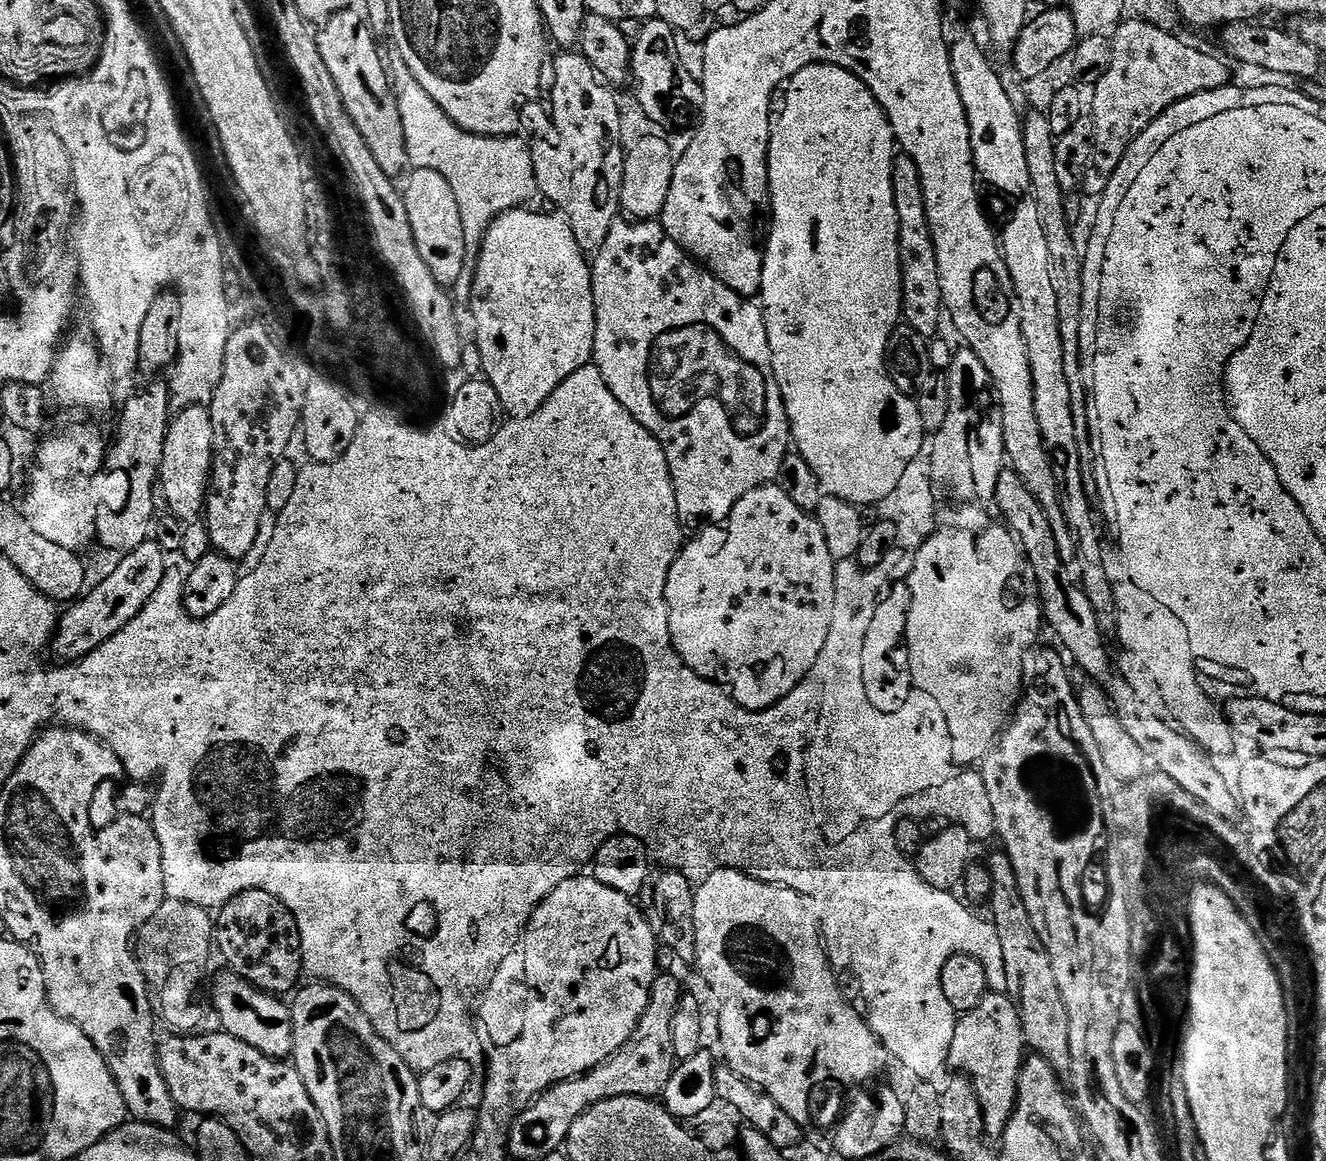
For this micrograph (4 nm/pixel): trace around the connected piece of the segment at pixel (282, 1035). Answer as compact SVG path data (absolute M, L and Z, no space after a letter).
M227 974L228 976L224 976L220 981L216 984L216 1012L220 1015L220 1024L219 1027L223 1029L223 1031L227 1032L228 1035L233 1036L234 1038L238 1038L242 1042L246 1042L250 1046L254 1046L254 1050L258 1050L262 1054L266 1054L267 1056L271 1056L273 1058L288 1058L292 1055L292 1013L290 1011L289 1005L287 1003L283 1004L283 999L273 998L269 993L261 992L260 989L252 987L251 984L248 983L247 980L243 980L241 976L237 976L235 974Z

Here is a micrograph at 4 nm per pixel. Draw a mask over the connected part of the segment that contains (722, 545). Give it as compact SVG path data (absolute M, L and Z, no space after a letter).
M776 482L750 490L750 494L743 496L734 506L734 510L730 510L722 526L708 526L705 529L701 536L694 537L689 544L687 541L681 547L676 555L674 566L670 566L670 574L666 578L664 601L668 607L670 638L673 646L680 648L684 659L688 660L688 664L696 668L696 671L703 672L705 676L717 675L720 680L728 682L732 680L736 690L731 697L740 707L752 706L752 712L764 712L767 708L774 707L782 698L786 698L786 694L790 694L808 677L811 668L822 653L822 648L826 646L834 611L834 580L837 562L830 556L826 535L817 517L799 509L784 493L781 485Z

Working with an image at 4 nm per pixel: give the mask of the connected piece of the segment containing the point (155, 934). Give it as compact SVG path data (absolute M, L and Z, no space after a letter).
M165 899L163 906L158 910L158 914L154 914L154 918L150 918L150 922L146 922L140 927L140 931L134 940L134 955L136 961L140 963L140 969L144 975L144 980L148 983L148 995L152 997L152 1007L155 1015L159 1017L161 1021L165 1020L172 1028L177 1028L177 1033L180 1034L192 1034L197 1031L196 1028L204 1020L204 1008L200 1005L200 983L204 980L204 975L208 972L208 959L211 958L213 952L214 956L214 916L209 909L199 908L193 904L187 904L181 900L169 900Z

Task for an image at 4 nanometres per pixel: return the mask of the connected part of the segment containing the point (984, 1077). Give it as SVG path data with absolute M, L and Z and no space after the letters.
M1008 994L996 995L1000 996L984 996L974 1010L957 1019L950 1057L951 1067L956 1067L976 1087L982 1114L988 1122L1010 1115L1012 1107L1017 1107L1016 1083L1020 1080L1020 1067L1026 1059L1024 1031L1016 1001Z

